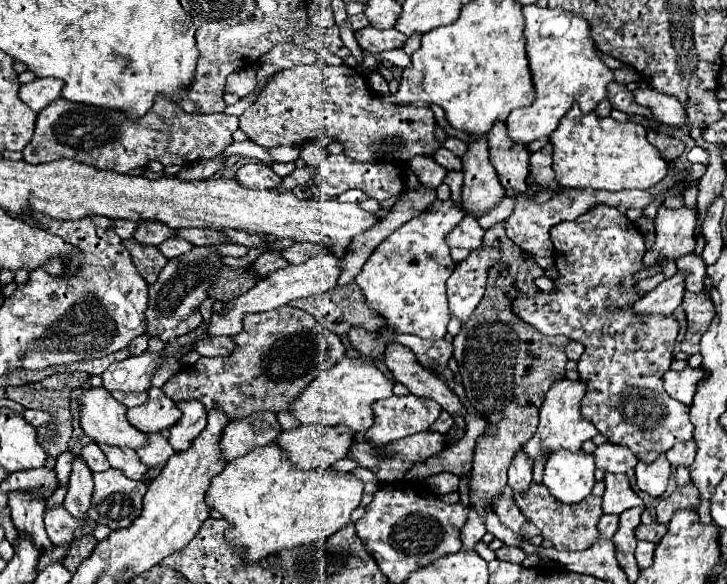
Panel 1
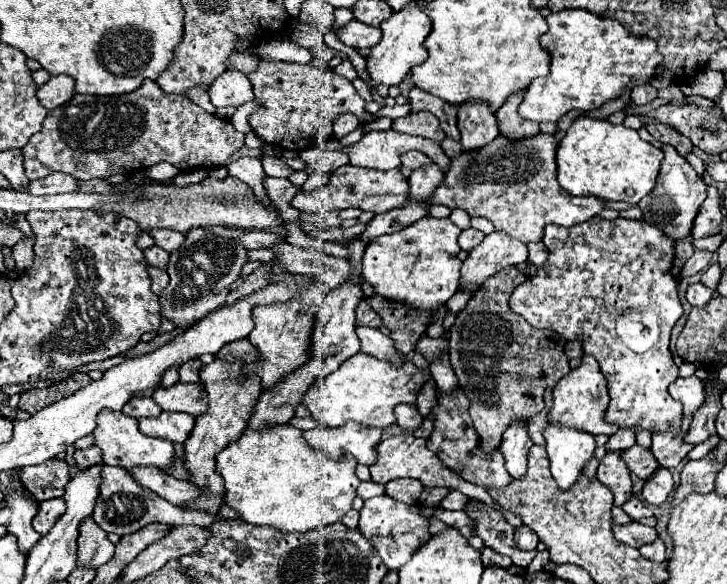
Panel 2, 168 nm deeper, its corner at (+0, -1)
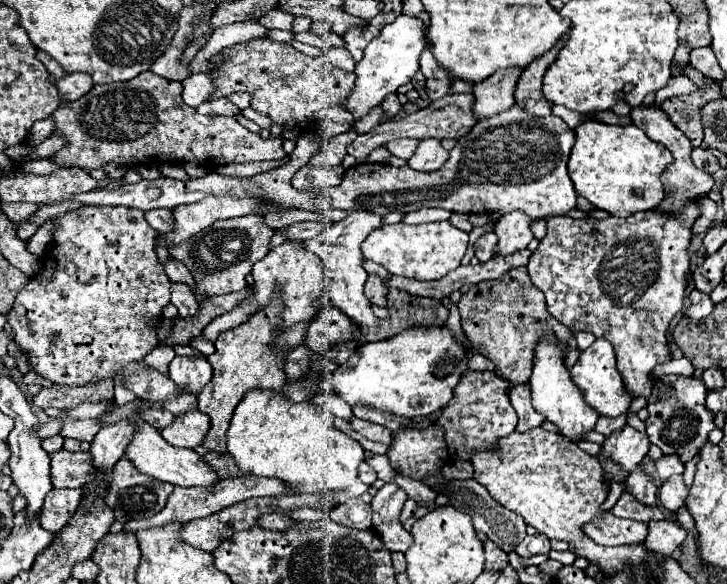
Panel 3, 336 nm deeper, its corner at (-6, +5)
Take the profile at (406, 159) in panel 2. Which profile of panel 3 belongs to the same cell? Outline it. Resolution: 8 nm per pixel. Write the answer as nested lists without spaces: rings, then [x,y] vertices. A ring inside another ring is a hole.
[[[400,138],[400,140],[386,142],[384,146],[388,148],[388,152],[390,152],[392,156],[398,156],[398,158],[402,158],[402,160],[408,160],[408,158],[414,154],[416,144],[418,144],[418,140],[412,140],[412,138]]]

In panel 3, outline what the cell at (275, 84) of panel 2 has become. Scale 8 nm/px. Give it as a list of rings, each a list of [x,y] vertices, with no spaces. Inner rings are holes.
[[[254,38],[254,40],[248,40],[246,44],[234,44],[230,48],[224,48],[224,60],[216,66],[208,62],[208,66],[210,66],[210,74],[212,74],[212,82],[214,82],[214,94],[210,96],[210,100],[226,98],[234,90],[248,92],[252,96],[254,110],[268,114],[272,118],[272,122],[284,124],[288,128],[312,130],[316,124],[316,114],[328,106],[338,106],[342,100],[346,100],[346,96],[350,94],[350,90],[354,88],[354,82],[356,82],[354,72],[346,72],[342,68],[332,66],[328,56],[312,58],[312,56],[298,52],[290,44],[284,46],[270,38]]]

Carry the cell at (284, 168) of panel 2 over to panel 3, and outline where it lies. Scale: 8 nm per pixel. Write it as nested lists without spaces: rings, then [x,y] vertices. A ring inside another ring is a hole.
[[[146,70],[142,72],[142,76],[136,76],[134,80],[128,80],[128,82],[122,82],[122,84],[96,84],[86,96],[82,96],[80,100],[76,102],[68,102],[64,108],[58,108],[52,118],[56,122],[56,134],[64,136],[68,140],[68,144],[56,152],[56,156],[52,158],[54,162],[62,164],[62,166],[78,166],[78,168],[88,168],[88,170],[94,170],[94,168],[102,168],[102,164],[106,162],[116,162],[116,164],[126,164],[126,166],[162,166],[166,162],[172,162],[172,164],[182,164],[182,162],[194,162],[194,164],[200,164],[200,166],[206,166],[206,168],[214,168],[214,166],[224,166],[224,164],[230,164],[230,162],[256,162],[256,160],[282,160],[284,156],[288,156],[282,148],[282,142],[284,138],[282,136],[270,136],[266,140],[262,140],[260,134],[256,132],[250,132],[248,128],[240,126],[236,118],[232,116],[200,116],[194,108],[186,106],[182,102],[182,84],[180,82],[172,82],[172,80],[166,80],[166,78],[160,78],[160,76],[154,76],[154,72]]]

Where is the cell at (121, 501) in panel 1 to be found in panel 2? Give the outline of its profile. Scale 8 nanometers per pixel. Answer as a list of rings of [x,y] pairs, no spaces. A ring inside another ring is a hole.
[[[108,464],[102,466],[102,484],[100,484],[100,494],[98,494],[98,500],[96,500],[92,518],[96,520],[96,524],[104,532],[114,532],[118,536],[138,532],[140,528],[148,526],[150,522],[162,522],[162,524],[170,524],[170,526],[194,524],[194,526],[208,528],[214,520],[220,520],[218,514],[216,516],[210,516],[206,512],[182,510],[178,506],[172,506],[170,502],[166,502],[164,498],[160,498],[156,492],[152,492],[152,490],[136,484],[128,470],[114,468],[114,466],[108,466]]]

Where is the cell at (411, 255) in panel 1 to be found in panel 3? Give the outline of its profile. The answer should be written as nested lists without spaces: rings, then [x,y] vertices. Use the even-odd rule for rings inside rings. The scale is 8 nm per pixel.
[[[428,222],[418,226],[408,224],[390,224],[374,230],[366,242],[362,242],[362,254],[382,264],[388,272],[404,278],[414,278],[419,281],[432,281],[444,278],[448,272],[460,266],[460,260],[468,246],[468,234],[454,228],[448,222]]]

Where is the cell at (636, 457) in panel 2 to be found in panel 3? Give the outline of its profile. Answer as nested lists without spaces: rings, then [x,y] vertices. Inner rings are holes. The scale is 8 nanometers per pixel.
[[[670,454],[670,456],[662,456],[658,462],[656,462],[656,472],[662,480],[668,480],[672,474],[682,474],[684,472],[684,464],[680,462],[678,456]]]

